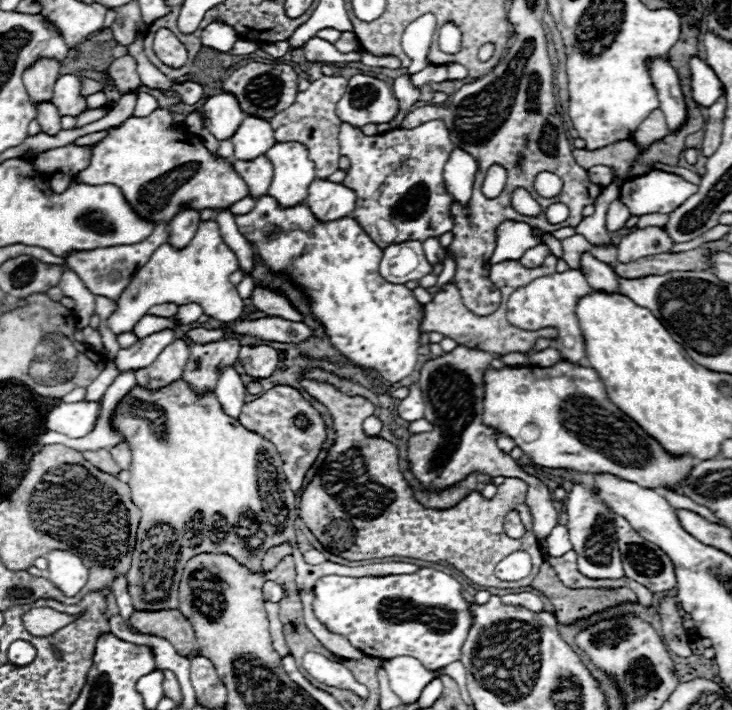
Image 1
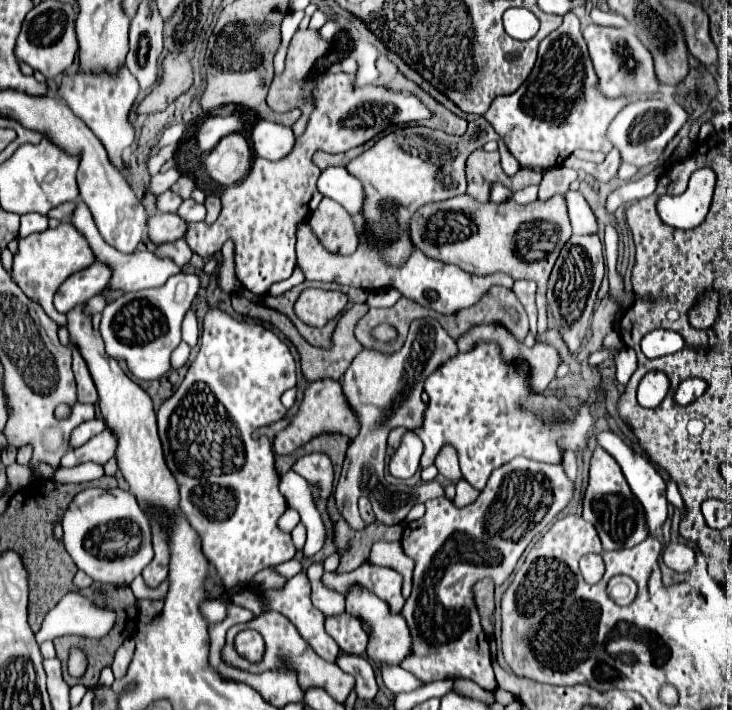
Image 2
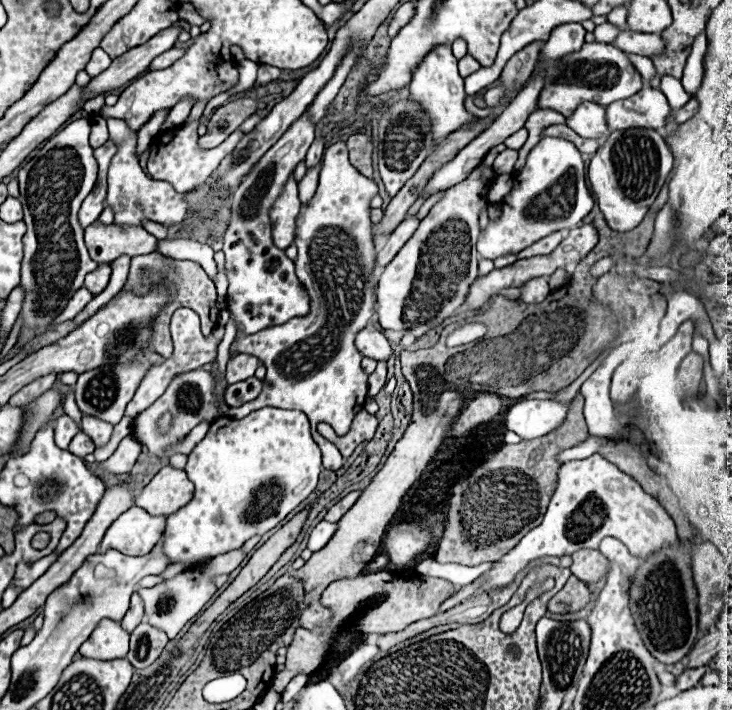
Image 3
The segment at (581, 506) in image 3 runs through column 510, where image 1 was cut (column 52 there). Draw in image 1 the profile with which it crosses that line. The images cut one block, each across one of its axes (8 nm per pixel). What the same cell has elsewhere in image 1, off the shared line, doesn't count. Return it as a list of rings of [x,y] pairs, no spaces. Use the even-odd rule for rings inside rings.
[[[56,550],[56,552],[48,552],[46,558],[48,558],[48,578],[66,596],[74,596],[84,588],[88,580],[88,568],[76,554]]]

